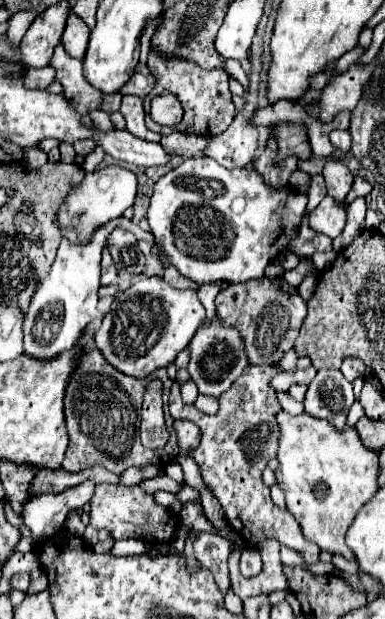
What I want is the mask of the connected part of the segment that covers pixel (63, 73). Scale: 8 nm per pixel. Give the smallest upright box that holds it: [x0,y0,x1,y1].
[51,44,103,126]

